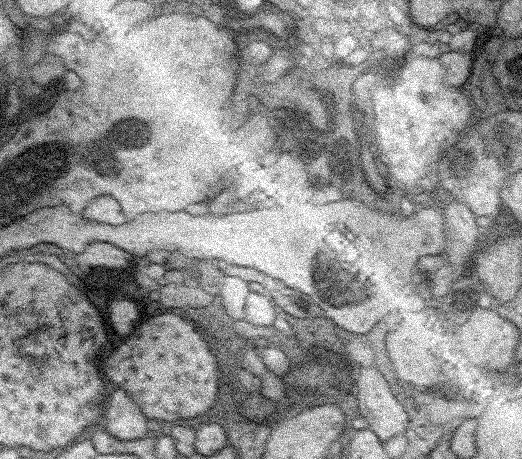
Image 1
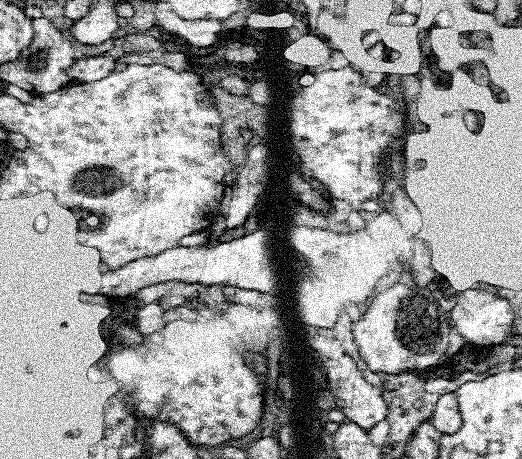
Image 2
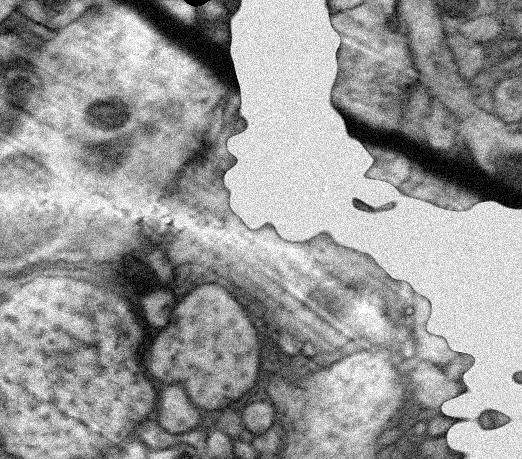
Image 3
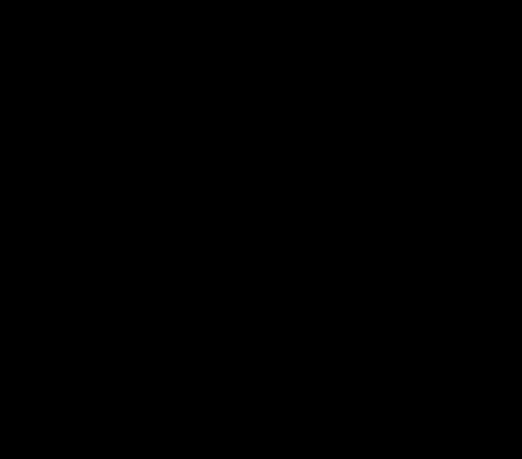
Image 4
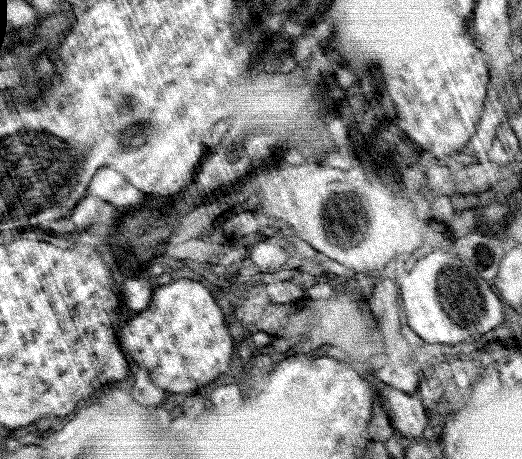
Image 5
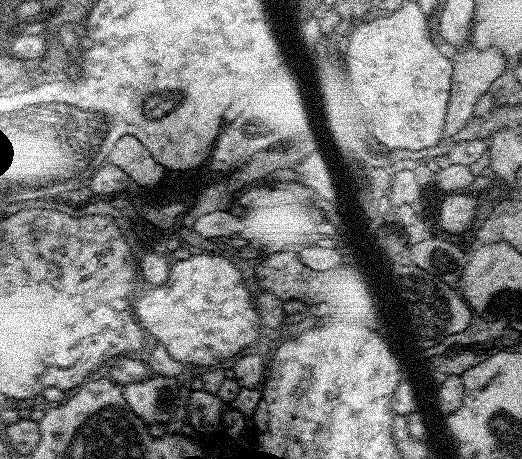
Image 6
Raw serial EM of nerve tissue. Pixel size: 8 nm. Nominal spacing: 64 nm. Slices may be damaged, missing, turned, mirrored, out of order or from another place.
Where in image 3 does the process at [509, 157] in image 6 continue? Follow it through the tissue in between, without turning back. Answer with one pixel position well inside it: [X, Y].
[438, 70]

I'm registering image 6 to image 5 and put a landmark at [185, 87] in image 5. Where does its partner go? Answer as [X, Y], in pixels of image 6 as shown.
[217, 56]

